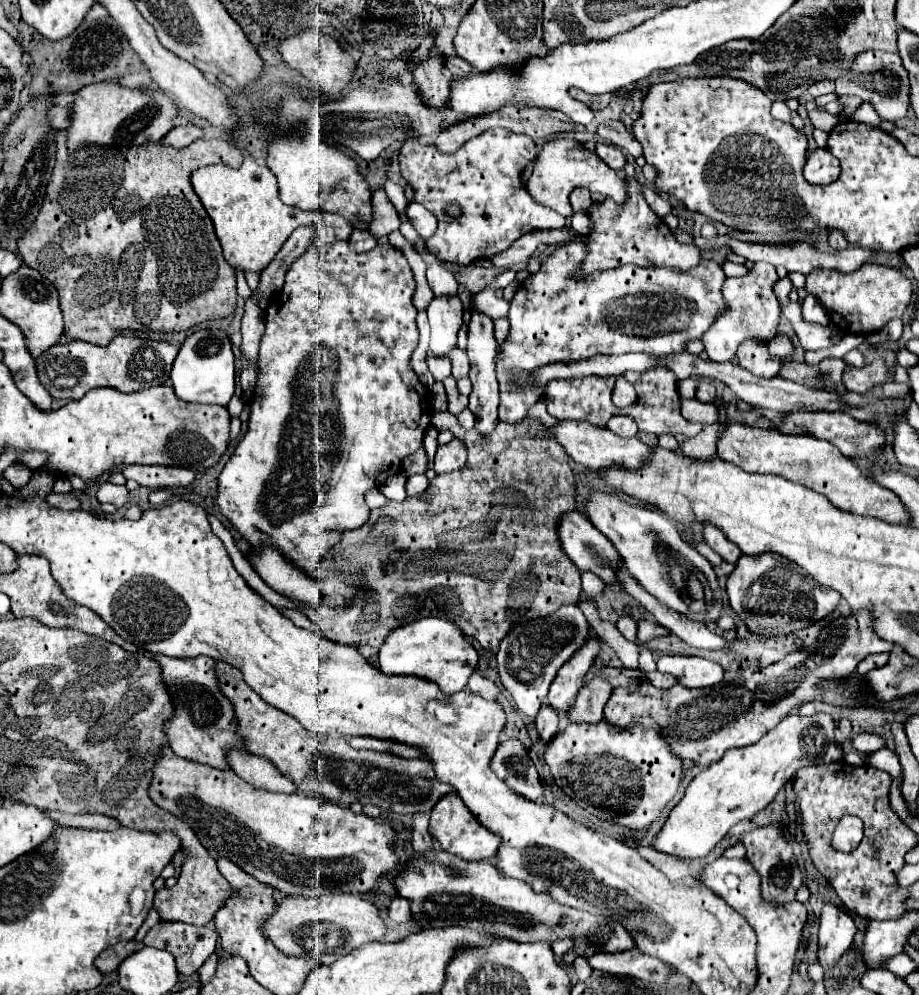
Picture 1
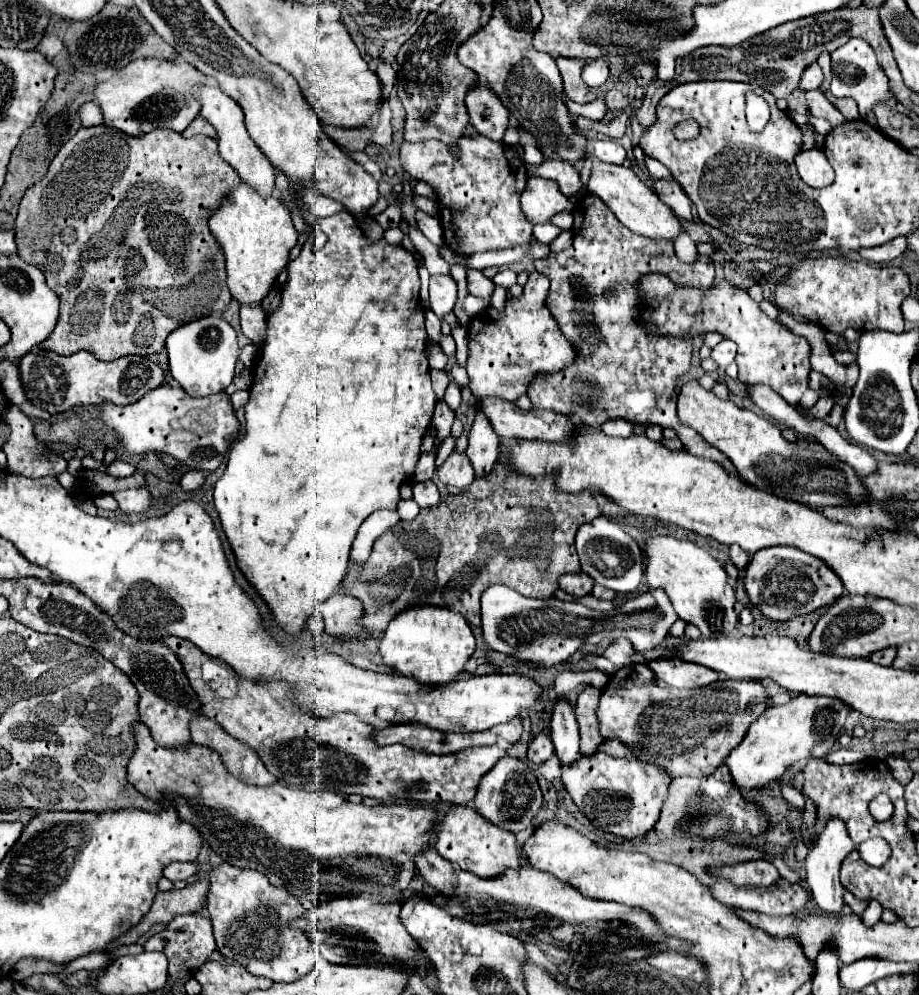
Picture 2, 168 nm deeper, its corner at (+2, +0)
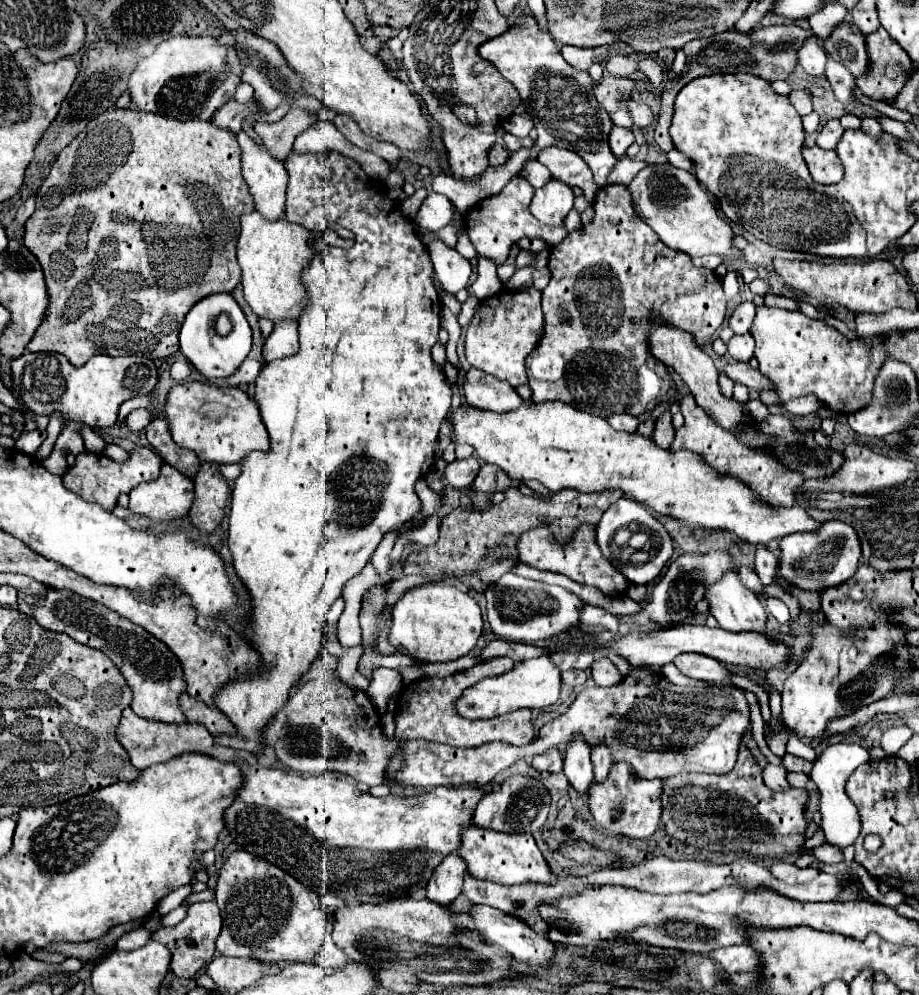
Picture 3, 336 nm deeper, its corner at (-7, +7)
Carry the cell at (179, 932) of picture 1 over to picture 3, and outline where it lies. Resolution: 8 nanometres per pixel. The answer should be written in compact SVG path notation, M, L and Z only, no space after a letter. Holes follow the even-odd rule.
M214 900L210 902L194 902L188 906L188 912L186 912L186 918L174 926L174 928L158 928L154 934L152 934L152 940L164 944L172 958L170 958L170 970L176 974L176 976L182 976L182 978L192 978L200 968L204 968L212 958L214 958L214 942L220 934L220 928L222 928L222 918L220 918L220 910L216 906Z

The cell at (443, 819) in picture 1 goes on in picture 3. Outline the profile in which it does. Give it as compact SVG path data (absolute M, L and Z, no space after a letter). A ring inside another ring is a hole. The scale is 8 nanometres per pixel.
M474 824L468 826L462 832L462 846L458 854L466 860L468 872L478 880L490 880L502 886L520 884L520 882L540 882L540 884L552 884L552 872L546 864L542 852L538 850L532 834L502 834L502 832L490 832L484 828L476 828Z

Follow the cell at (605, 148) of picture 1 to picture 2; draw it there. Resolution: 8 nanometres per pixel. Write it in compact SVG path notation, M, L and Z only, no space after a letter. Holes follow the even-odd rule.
M597 139L593 145L593 155L603 163L613 163L613 165L623 165L625 161L625 149L611 139Z

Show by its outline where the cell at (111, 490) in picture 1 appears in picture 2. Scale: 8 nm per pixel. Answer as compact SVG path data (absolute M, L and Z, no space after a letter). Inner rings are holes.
M147 487L123 489L123 491L109 493L109 495L115 497L115 501L119 503L119 509L123 513L141 513L151 505L151 493L147 491Z

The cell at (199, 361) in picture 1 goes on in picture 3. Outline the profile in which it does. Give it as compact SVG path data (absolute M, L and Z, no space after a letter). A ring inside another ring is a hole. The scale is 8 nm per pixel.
M232 294L208 296L208 298L200 300L198 304L194 304L194 308L186 314L186 320L184 320L182 330L180 330L182 354L208 380L222 380L222 378L228 378L230 374L234 374L236 368L242 364L242 360L248 356L250 346L252 346L252 330L248 326L248 320L246 320L242 308L238 306L238 302L234 300ZM222 312L226 312L230 322L232 322L232 330L228 336L220 336L214 328L214 318Z

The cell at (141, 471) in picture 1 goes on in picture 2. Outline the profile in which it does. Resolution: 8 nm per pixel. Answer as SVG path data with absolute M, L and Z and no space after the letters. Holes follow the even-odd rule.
M113 461L111 465L107 465L107 473L113 475L113 477L129 477L135 471L137 469L131 463L127 463L127 461Z

